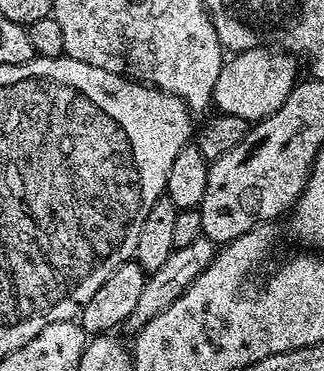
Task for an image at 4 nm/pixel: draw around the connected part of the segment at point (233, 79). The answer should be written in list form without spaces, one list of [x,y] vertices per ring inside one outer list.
[[[258,46],[253,50],[238,51],[224,61],[221,76],[217,76],[211,97],[214,109],[221,114],[241,116],[249,124],[262,122],[273,116],[273,112],[285,104],[289,92],[293,92],[300,77],[298,65],[300,63],[292,55],[278,48]]]

